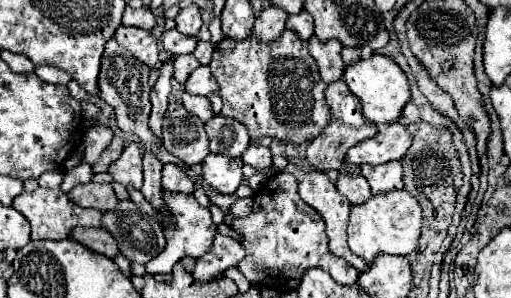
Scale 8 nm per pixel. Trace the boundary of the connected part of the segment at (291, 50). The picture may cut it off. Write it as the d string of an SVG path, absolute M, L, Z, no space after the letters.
M284 30L274 44L258 44L254 38L224 38L212 54L210 70L220 86L222 114L242 120L252 140L272 136L290 144L304 144L330 124L332 114L324 100L326 84L318 76L314 58L306 52L306 42L292 30Z

